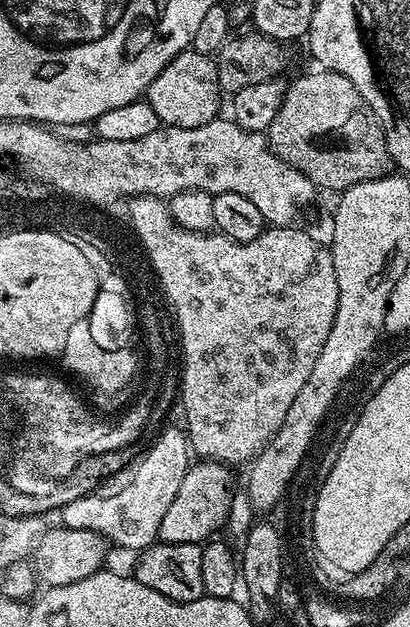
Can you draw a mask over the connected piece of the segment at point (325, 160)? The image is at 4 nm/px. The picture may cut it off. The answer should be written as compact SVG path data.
M316 68L313 74L288 82L282 108L278 108L278 116L274 116L266 137L283 162L302 172L321 191L343 192L354 184L385 177L390 170L379 120L354 84L332 70Z

